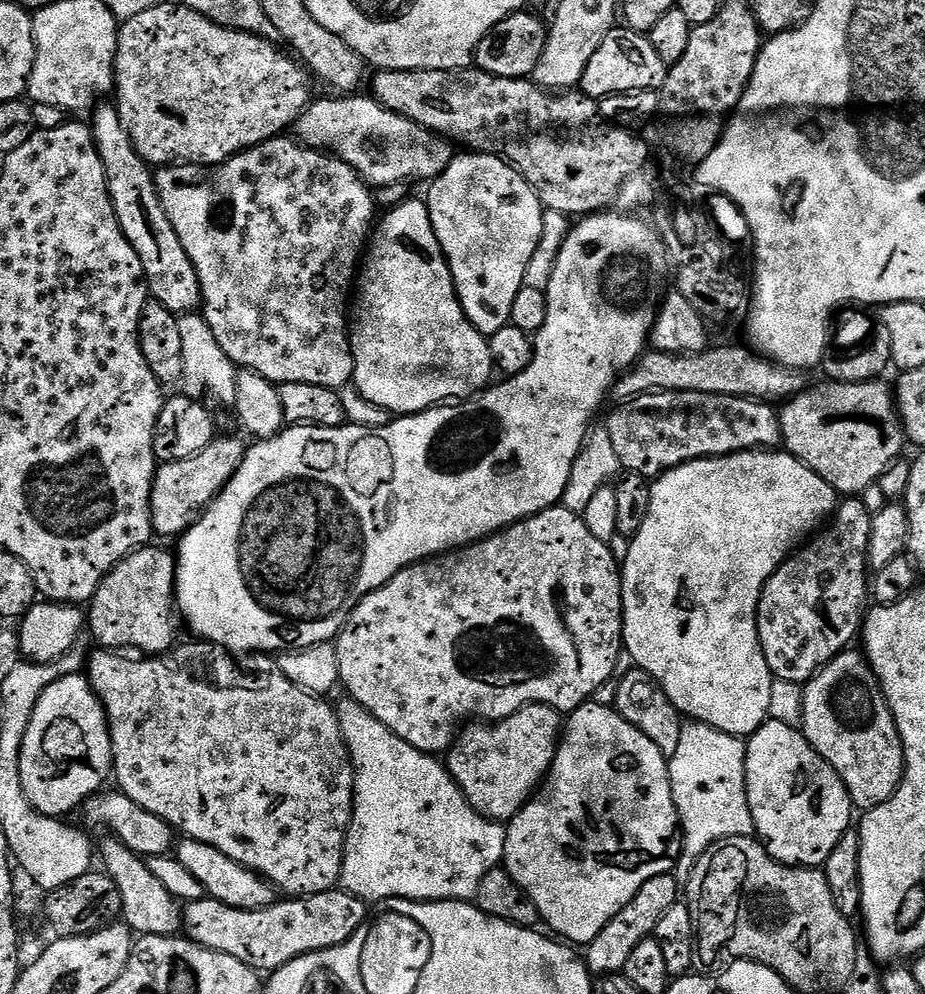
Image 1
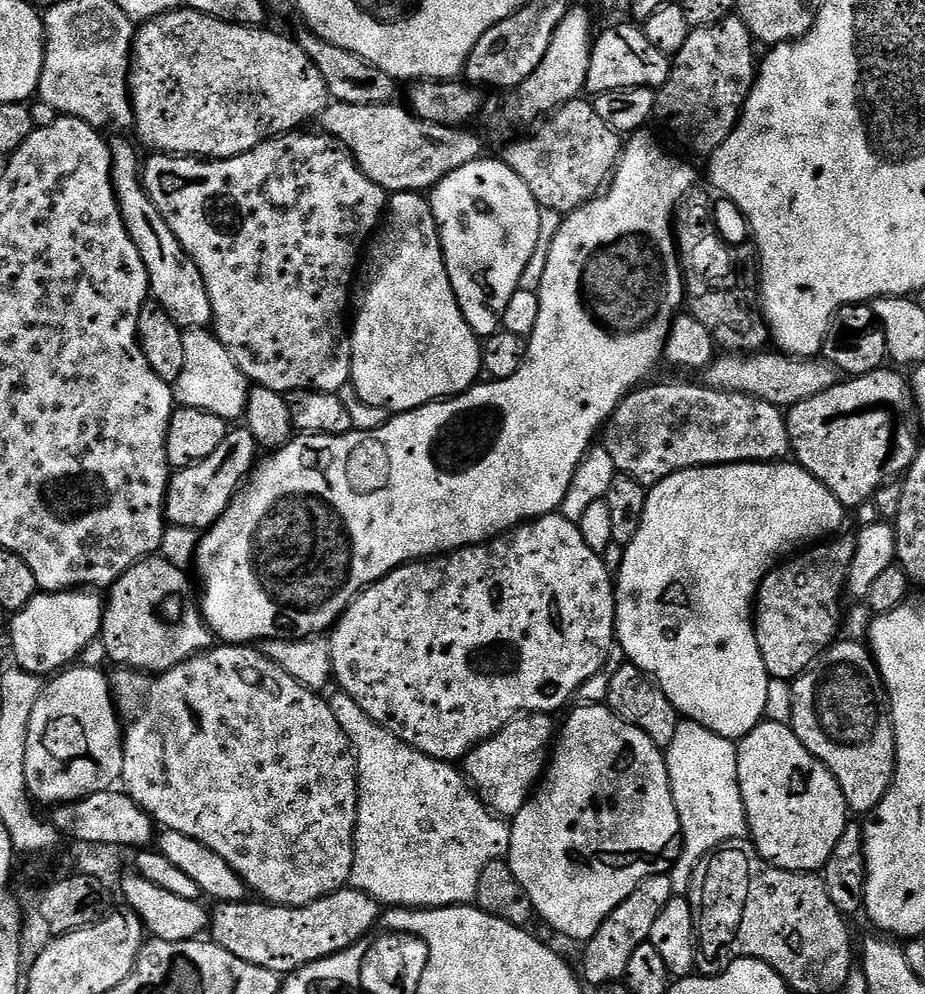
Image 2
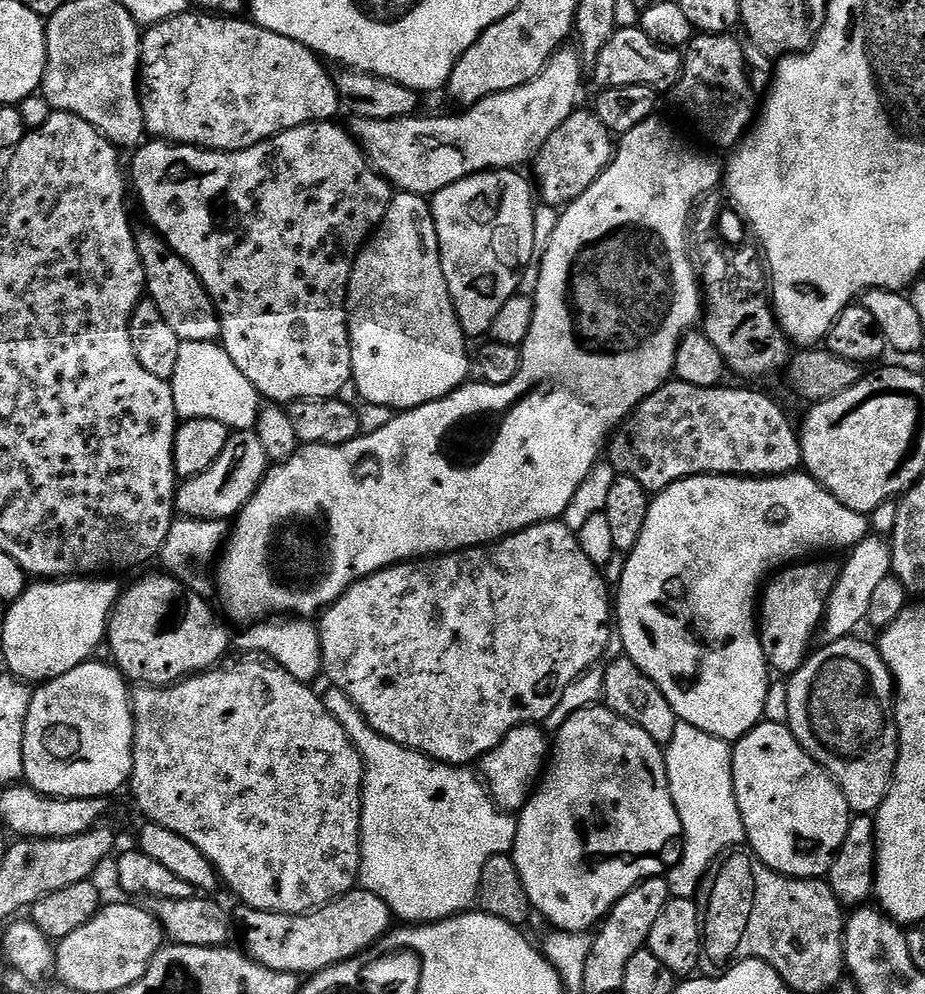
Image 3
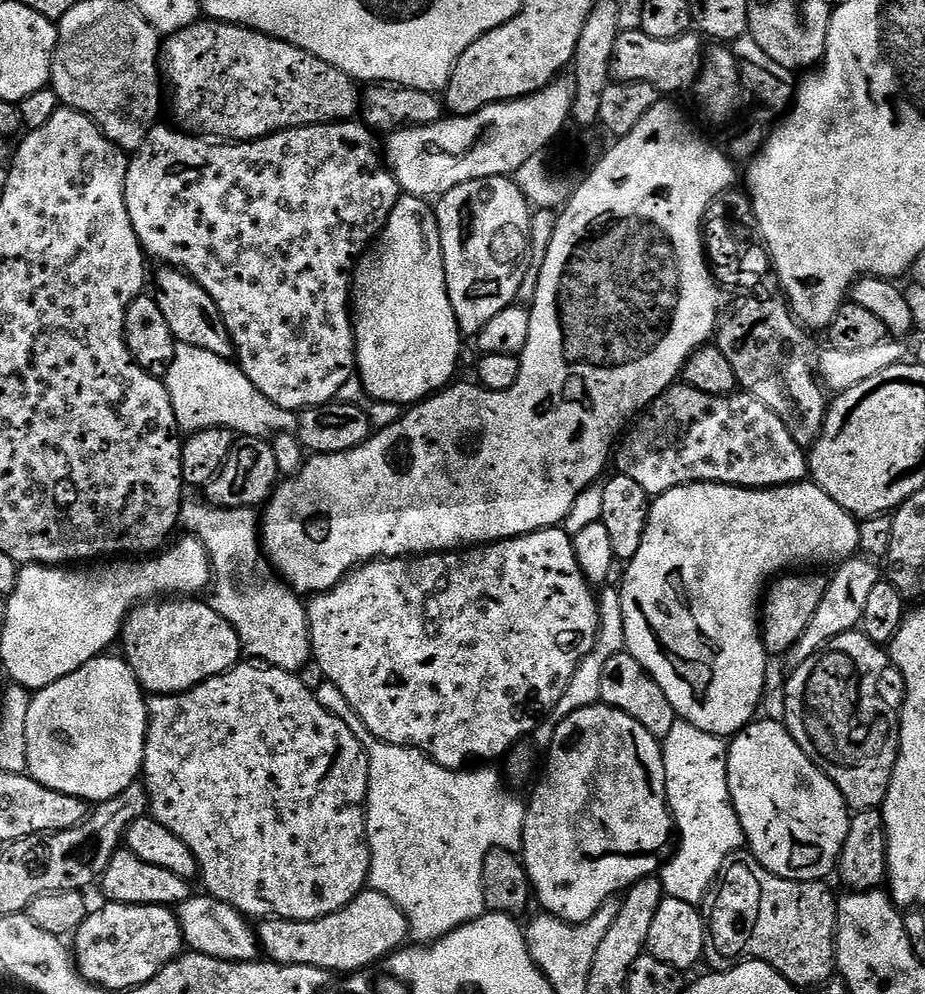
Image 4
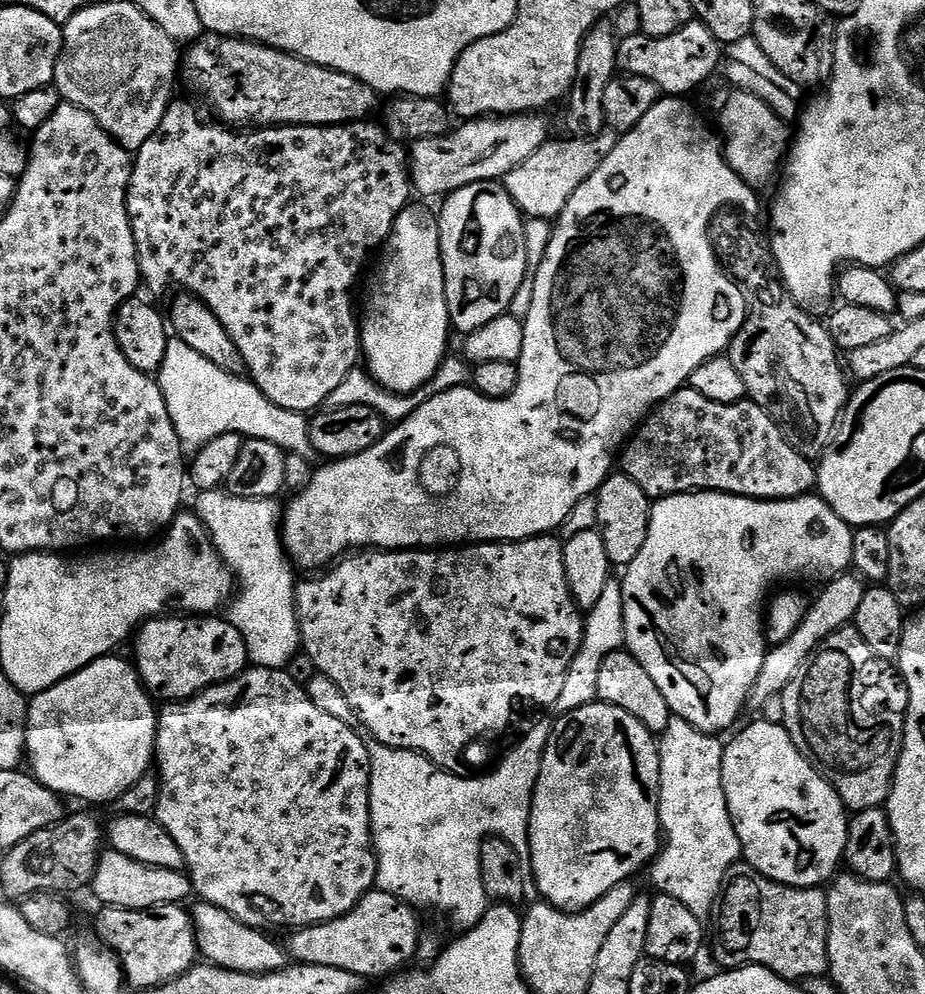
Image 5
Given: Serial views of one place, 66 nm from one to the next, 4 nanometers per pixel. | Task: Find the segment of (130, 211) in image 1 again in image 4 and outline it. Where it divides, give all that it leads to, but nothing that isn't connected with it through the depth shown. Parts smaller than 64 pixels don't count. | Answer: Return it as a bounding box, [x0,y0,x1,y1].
[155,266,232,360]

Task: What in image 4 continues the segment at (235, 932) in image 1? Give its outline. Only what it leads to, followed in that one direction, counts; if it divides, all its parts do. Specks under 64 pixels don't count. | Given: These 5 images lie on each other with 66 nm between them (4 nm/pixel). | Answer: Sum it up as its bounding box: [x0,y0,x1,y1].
[258,890,409,974]

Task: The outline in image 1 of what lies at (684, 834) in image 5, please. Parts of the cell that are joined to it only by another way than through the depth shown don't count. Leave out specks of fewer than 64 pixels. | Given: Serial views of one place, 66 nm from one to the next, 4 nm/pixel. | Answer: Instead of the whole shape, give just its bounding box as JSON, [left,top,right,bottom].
[668,722,756,882]

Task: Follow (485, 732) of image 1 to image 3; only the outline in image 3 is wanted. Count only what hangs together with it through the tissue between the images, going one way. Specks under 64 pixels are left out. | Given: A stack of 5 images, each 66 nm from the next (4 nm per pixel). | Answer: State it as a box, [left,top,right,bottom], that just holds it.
[478,722,549,814]

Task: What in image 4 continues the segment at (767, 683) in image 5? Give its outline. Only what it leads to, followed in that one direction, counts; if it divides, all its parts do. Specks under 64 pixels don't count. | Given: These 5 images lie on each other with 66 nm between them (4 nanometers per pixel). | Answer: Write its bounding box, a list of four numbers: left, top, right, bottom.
[786,558,882,669]

